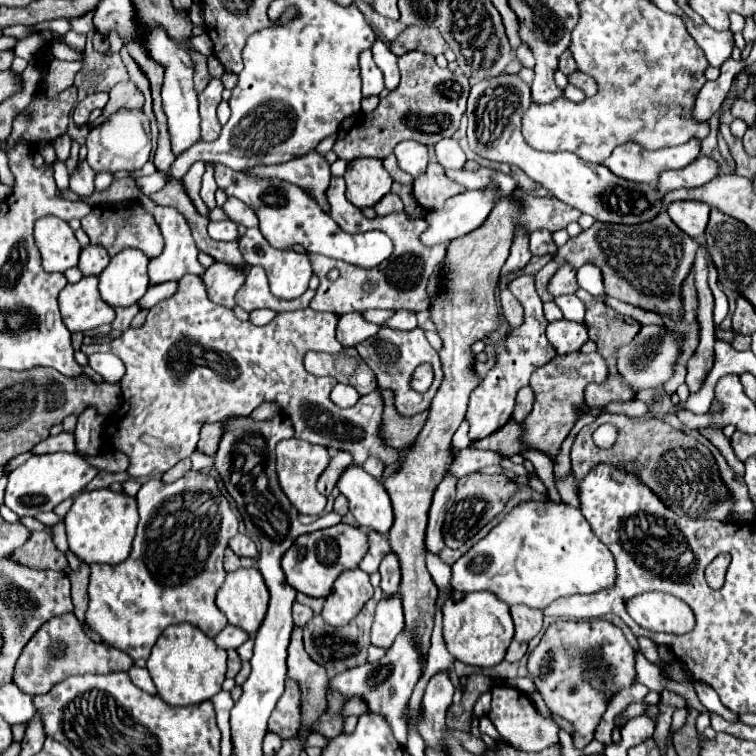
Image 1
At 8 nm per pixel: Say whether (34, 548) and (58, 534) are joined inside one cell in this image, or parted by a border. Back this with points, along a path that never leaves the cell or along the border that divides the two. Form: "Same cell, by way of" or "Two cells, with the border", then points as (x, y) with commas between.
Two cells, with the border (50, 530), (53, 538), (53, 543), (56, 545), (56, 548), (60, 552), (66, 554)

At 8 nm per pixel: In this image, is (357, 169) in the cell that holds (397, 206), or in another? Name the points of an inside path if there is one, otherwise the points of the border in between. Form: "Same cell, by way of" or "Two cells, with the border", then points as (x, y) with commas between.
Two cells, with the border (374, 207), (384, 196), (386, 196), (386, 194), (389, 194), (391, 191)

